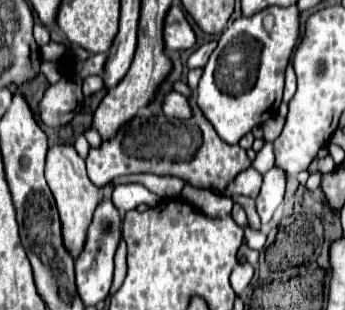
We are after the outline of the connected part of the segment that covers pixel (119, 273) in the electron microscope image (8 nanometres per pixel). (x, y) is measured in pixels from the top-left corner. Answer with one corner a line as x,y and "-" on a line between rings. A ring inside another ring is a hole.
120,239
120,245
116,249
116,269
114,269
114,283
112,283
112,293
116,293
126,277
126,241

